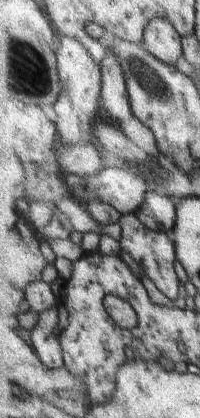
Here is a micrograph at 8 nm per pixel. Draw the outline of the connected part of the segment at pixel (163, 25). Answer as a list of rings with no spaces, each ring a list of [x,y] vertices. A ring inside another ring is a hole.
[[[154,19],[145,30],[146,50],[156,58],[177,66],[183,56],[183,37],[176,27],[166,19]]]

